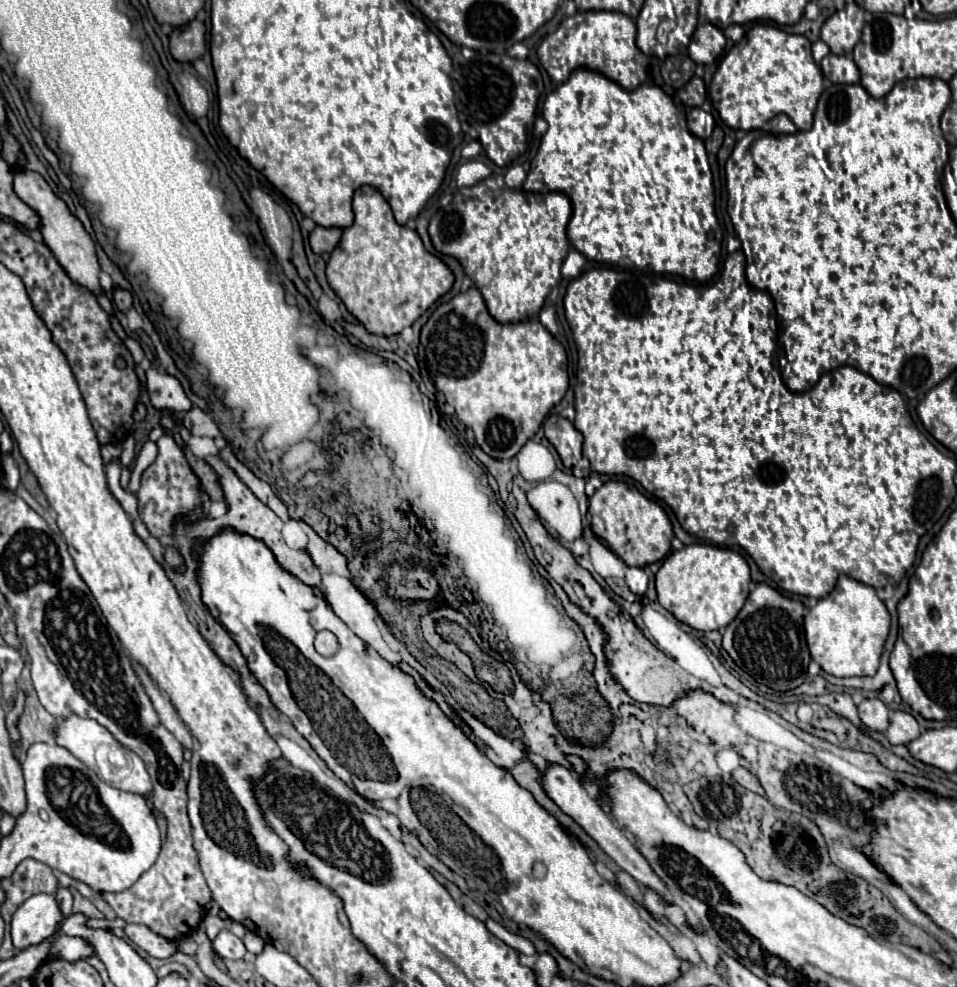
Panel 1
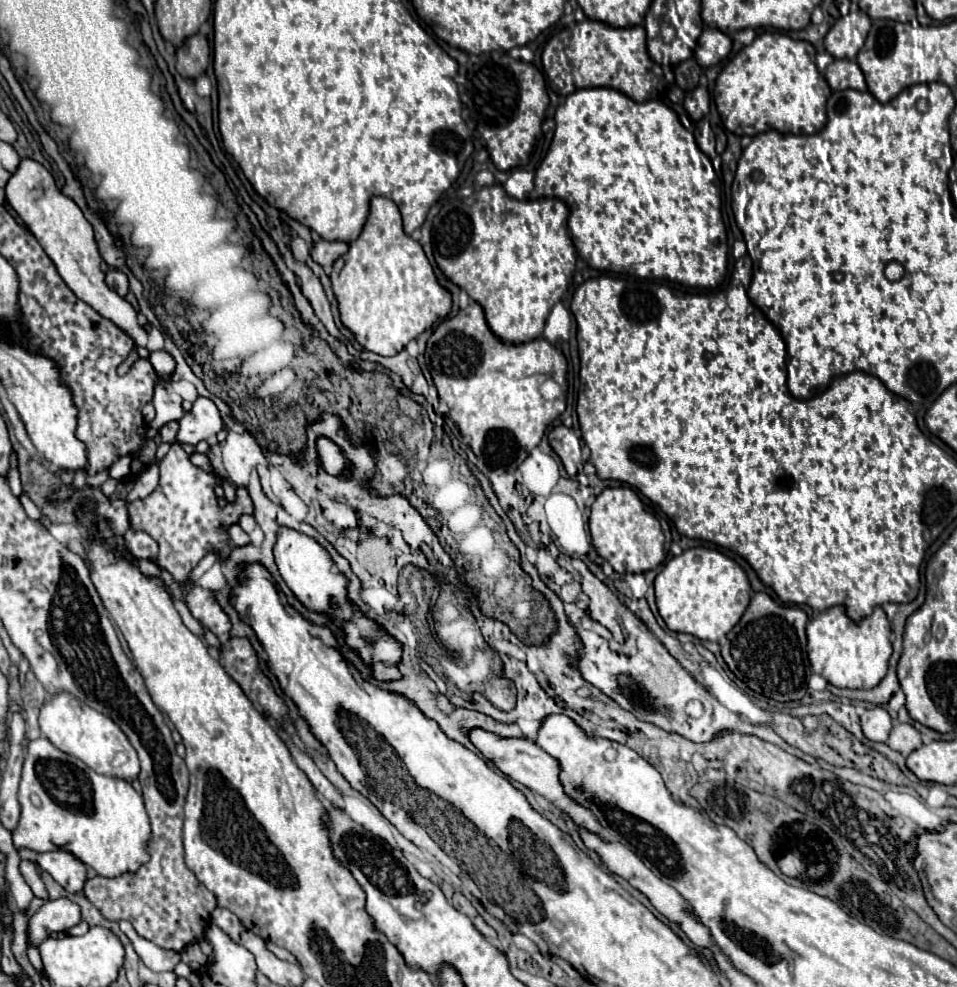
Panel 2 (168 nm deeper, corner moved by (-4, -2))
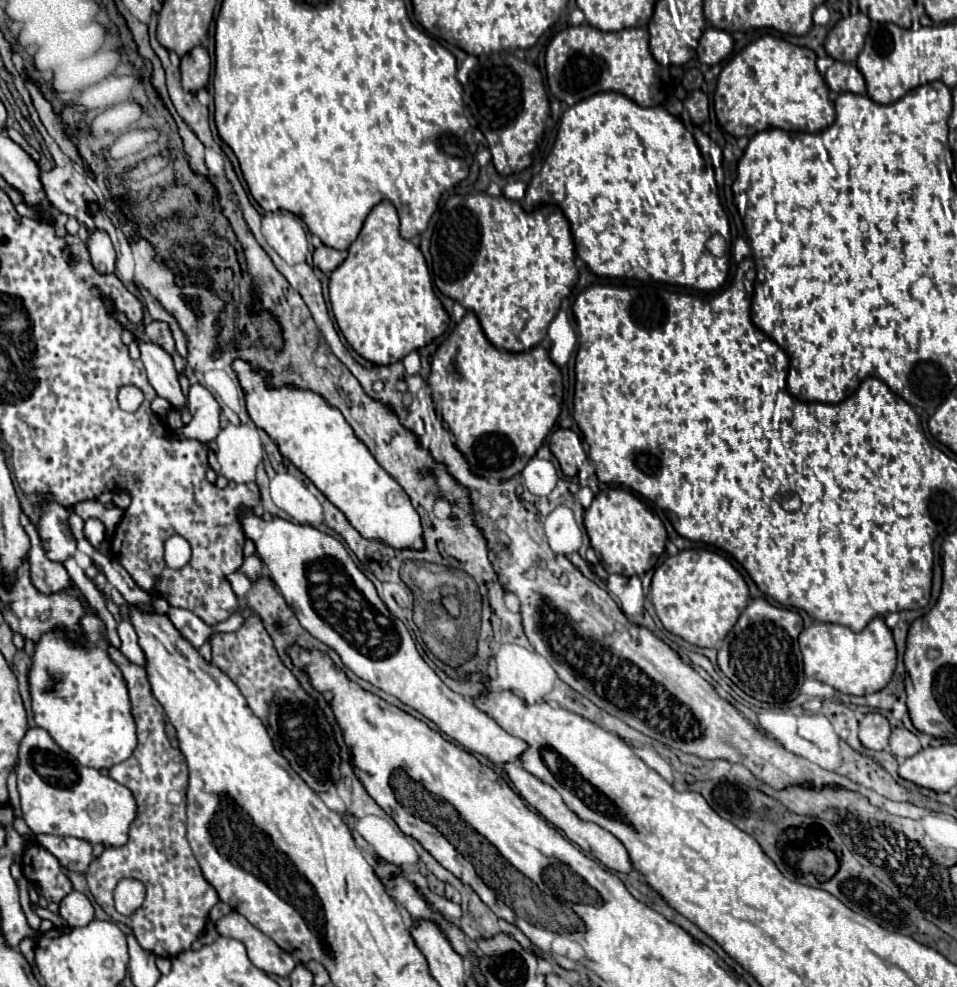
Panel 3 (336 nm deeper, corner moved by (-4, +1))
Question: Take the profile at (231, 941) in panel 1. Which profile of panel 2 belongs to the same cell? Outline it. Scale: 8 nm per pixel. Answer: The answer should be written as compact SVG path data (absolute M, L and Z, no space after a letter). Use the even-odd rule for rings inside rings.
M217 907L211 915L211 923L215 923L223 933L227 933L235 943L239 943L241 939L241 931L243 931L243 925L241 921L229 911L229 909L221 909Z

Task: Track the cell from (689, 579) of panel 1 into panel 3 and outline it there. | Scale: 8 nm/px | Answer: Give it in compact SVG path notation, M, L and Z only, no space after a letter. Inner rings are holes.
M681 550L669 556L653 574L651 602L665 630L693 646L715 648L745 610L749 590L729 560L711 550Z

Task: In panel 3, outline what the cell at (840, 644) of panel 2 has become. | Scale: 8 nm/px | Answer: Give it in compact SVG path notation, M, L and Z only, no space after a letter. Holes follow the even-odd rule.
M879 616L873 618L861 632L851 632L841 624L813 622L799 634L799 648L803 654L805 676L829 684L843 694L863 696L879 692L889 684L896 668L897 650L893 634Z

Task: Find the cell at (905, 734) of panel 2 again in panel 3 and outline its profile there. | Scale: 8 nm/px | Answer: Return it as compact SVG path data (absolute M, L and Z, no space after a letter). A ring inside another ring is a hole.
M901 726L901 728L893 728L889 738L889 748L895 758L911 758L921 750L921 744L913 732Z

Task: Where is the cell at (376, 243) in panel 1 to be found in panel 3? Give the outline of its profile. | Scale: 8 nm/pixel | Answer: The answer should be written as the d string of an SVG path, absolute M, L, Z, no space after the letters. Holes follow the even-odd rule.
M381 202L369 212L347 260L331 272L329 298L349 346L379 366L403 360L409 352L439 338L449 326L449 314L433 292L427 262L417 246L401 238L399 216L391 202Z

